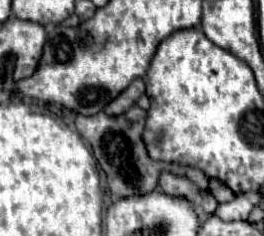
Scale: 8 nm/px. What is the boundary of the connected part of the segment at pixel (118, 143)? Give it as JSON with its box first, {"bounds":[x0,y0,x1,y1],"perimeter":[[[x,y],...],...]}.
{"bounds":[76,104,208,198],"perimeter":[[[136,104],[118,118],[110,118],[104,112],[98,112],[96,116],[82,116],[82,114],[76,116],[76,128],[88,140],[88,144],[94,150],[94,156],[96,156],[98,164],[106,172],[112,196],[114,198],[128,198],[128,196],[138,196],[138,194],[150,194],[158,188],[158,180],[160,180],[162,172],[170,172],[174,176],[188,178],[202,192],[206,192],[208,190],[208,178],[204,176],[202,170],[188,168],[188,166],[178,166],[178,164],[154,162],[148,156],[148,152],[144,148],[144,142],[142,142],[144,120],[146,120],[146,112]]]}

